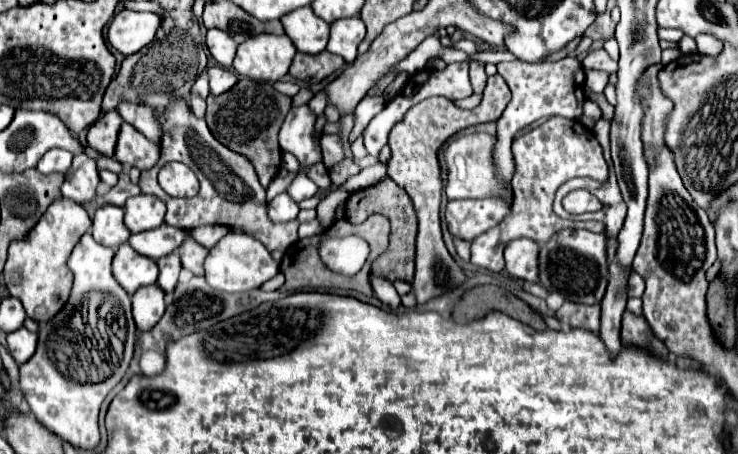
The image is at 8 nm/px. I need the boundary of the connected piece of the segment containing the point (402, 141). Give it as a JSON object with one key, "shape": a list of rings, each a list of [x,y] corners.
{"shape":[[[493,75],[487,79],[487,87],[483,92],[483,99],[475,109],[459,109],[445,97],[431,97],[415,107],[411,107],[405,117],[391,129],[389,135],[389,147],[393,151],[389,163],[387,163],[387,175],[401,185],[417,211],[419,219],[419,235],[417,235],[417,267],[415,267],[415,279],[413,279],[413,293],[417,297],[417,303],[425,303],[437,295],[441,295],[447,289],[453,289],[463,283],[465,275],[461,267],[453,261],[449,255],[443,237],[441,237],[441,221],[439,221],[439,203],[441,203],[441,167],[437,161],[437,149],[457,131],[477,125],[477,123],[487,123],[487,121],[497,121],[507,107],[511,99],[511,91],[507,83],[503,81],[501,75]]]}

